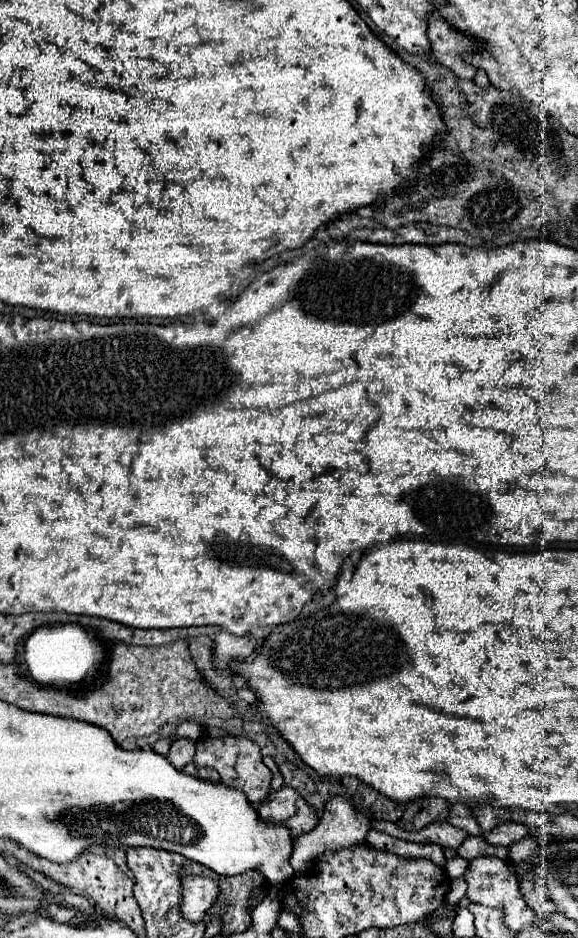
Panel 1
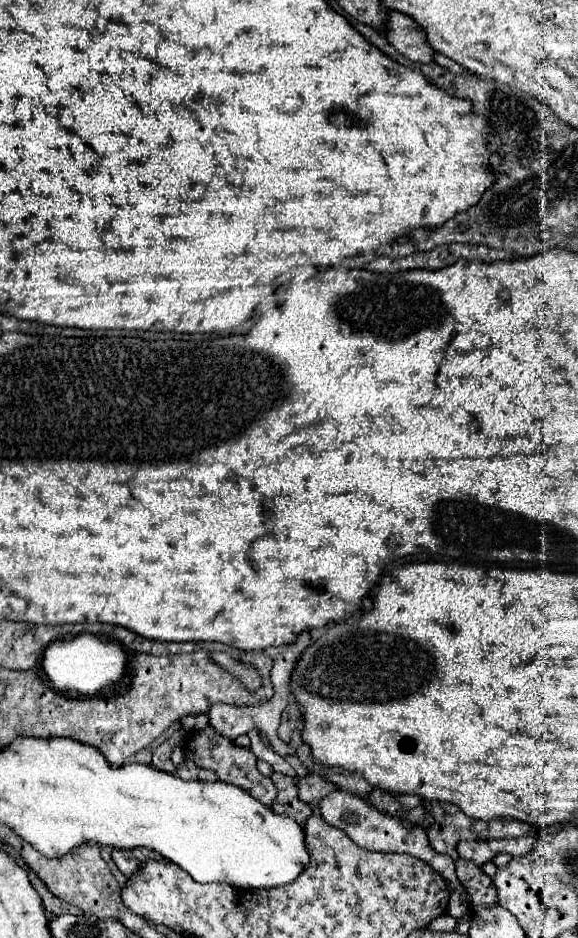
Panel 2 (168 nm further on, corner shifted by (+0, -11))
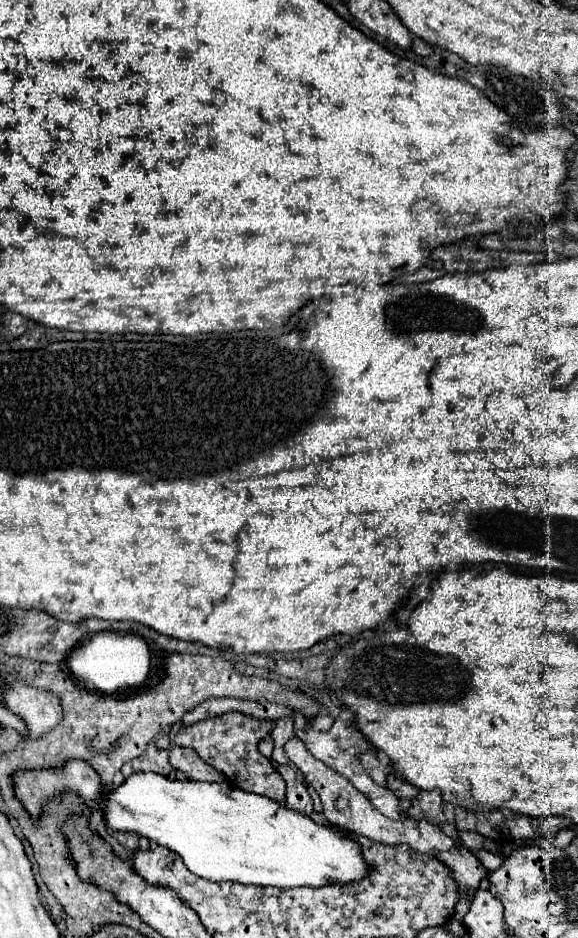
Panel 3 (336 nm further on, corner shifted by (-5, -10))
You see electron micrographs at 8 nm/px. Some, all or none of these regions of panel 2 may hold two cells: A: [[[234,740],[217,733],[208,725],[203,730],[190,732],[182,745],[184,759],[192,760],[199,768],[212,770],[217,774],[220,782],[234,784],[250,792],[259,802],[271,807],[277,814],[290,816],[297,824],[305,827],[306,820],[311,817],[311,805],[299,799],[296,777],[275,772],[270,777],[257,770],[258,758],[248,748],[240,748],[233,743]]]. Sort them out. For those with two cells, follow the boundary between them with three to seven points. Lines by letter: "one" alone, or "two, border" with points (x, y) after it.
A: two, border (270, 777), (277, 790), (270, 806)

